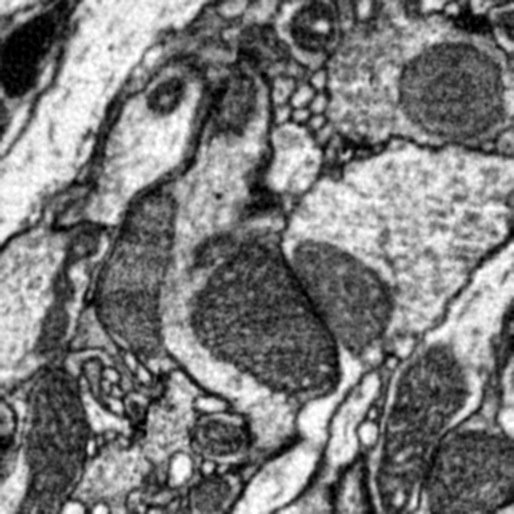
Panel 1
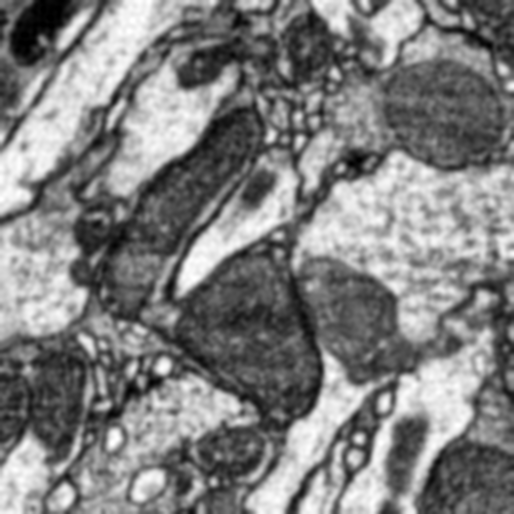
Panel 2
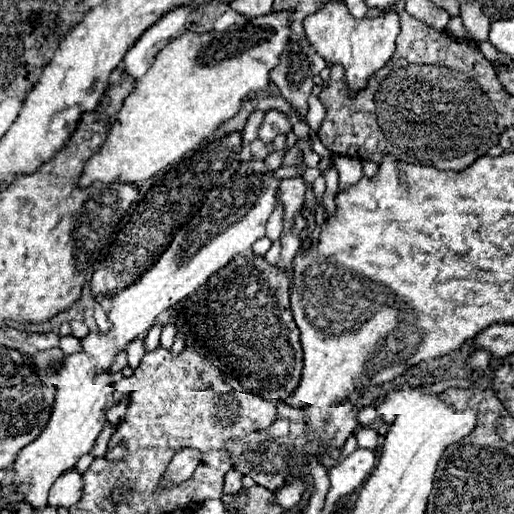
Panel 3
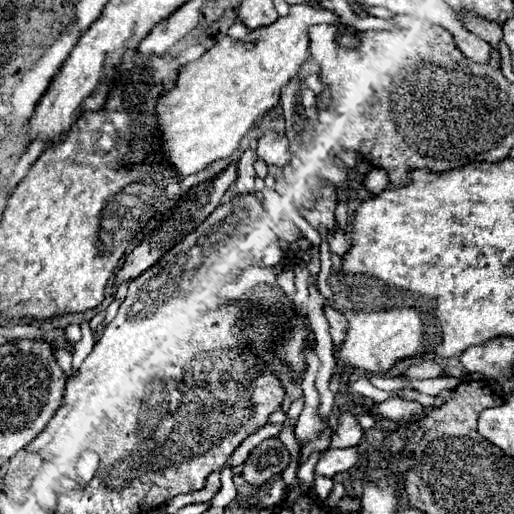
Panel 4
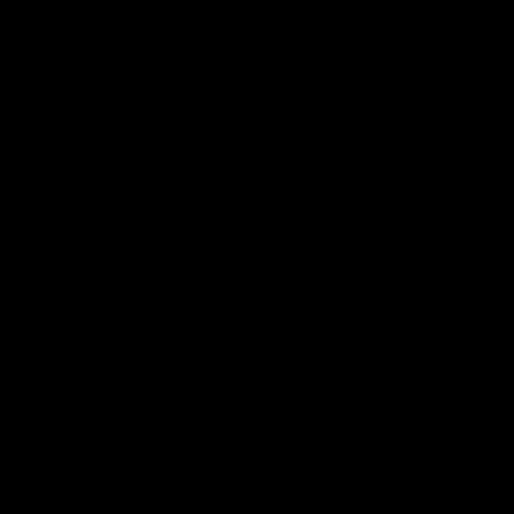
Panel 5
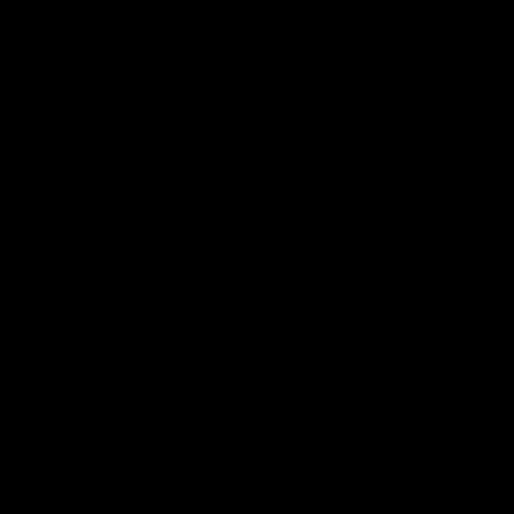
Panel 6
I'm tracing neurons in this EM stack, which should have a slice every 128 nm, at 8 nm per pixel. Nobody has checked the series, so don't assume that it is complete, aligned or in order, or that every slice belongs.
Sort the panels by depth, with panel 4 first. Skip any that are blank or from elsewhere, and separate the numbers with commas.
4, 3, 2, 1

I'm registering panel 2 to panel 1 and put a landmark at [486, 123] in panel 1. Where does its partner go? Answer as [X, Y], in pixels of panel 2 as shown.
[478, 136]

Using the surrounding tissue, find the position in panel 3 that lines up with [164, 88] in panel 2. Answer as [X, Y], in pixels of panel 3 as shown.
[153, 86]

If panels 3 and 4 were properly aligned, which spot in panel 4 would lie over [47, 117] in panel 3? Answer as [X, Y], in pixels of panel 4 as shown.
[52, 122]

